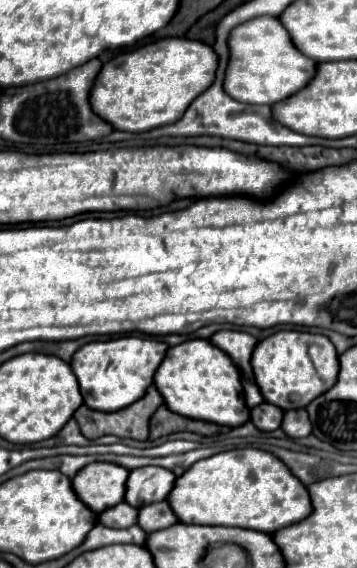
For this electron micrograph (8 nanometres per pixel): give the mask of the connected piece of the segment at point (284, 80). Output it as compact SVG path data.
M258 16L244 22L242 26L232 28L232 34L228 36L228 50L230 62L224 76L224 90L238 102L280 102L304 88L316 70L316 62L296 50L284 26L278 22L278 18L272 16Z

